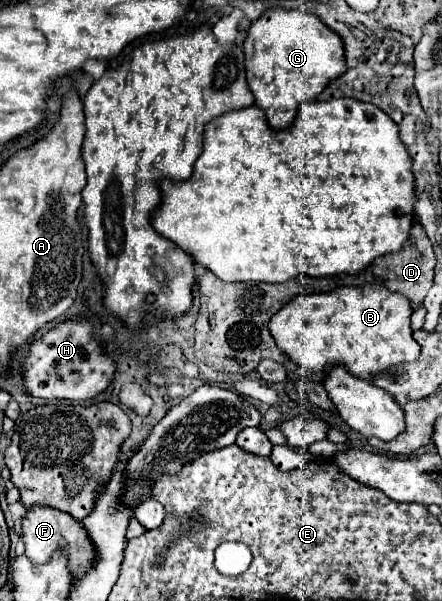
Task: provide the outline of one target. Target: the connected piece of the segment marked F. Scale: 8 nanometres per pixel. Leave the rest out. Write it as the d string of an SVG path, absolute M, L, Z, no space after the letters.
M35 506L31 510L27 510L25 518L23 518L23 542L25 542L25 556L35 562L35 564L43 564L49 562L53 558L53 554L59 550L65 558L67 558L67 568L71 574L71 580L77 582L79 576L87 574L87 570L91 570L91 566L95 566L97 562L97 550L85 530L85 526L81 526L81 522L77 522L73 516L61 512L61 510L51 510L51 508L43 508L43 506Z

